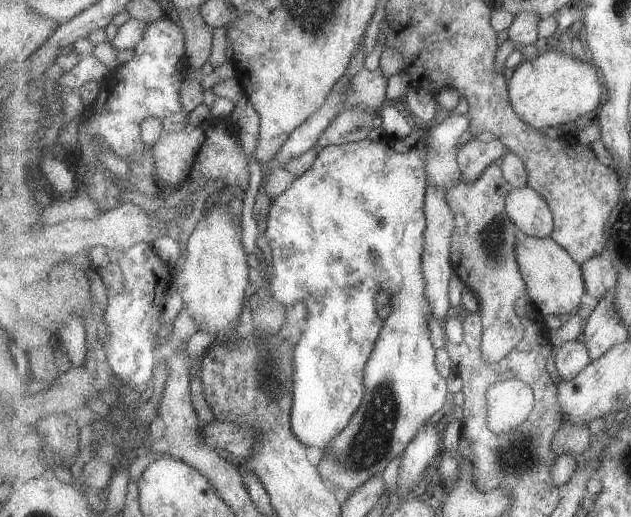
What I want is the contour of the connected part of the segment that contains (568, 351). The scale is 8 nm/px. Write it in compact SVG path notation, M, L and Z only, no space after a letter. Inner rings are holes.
M582 337L565 341L555 351L555 366L565 381L574 379L592 361L589 347Z

